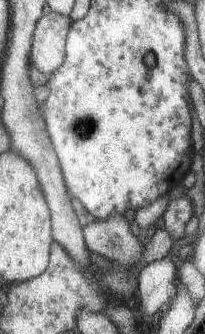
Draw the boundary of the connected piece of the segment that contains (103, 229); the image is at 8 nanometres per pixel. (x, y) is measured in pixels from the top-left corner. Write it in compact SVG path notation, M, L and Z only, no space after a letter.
M110 214L104 220L89 220L81 229L87 250L109 261L129 267L142 254L139 234L120 214Z

